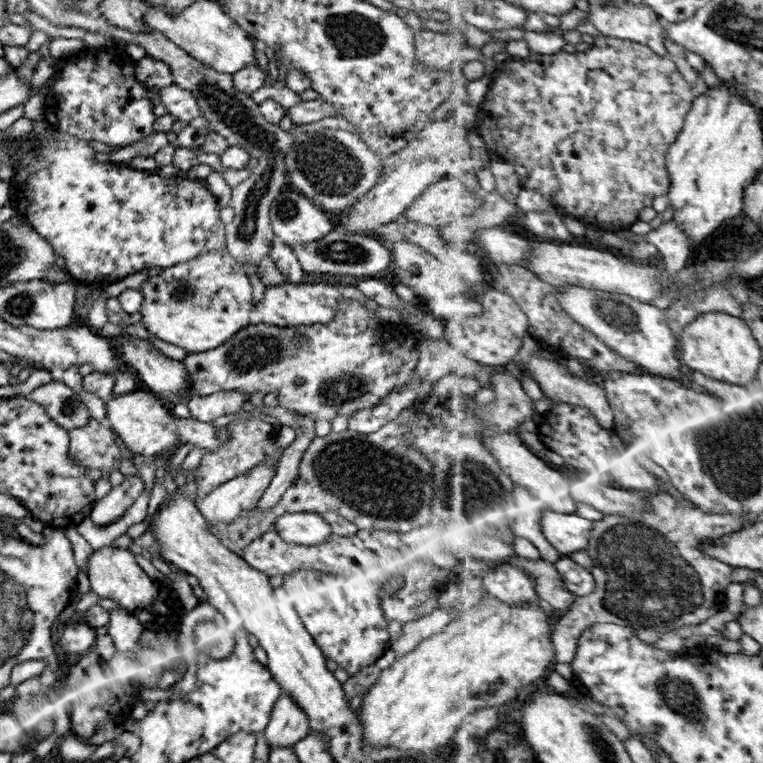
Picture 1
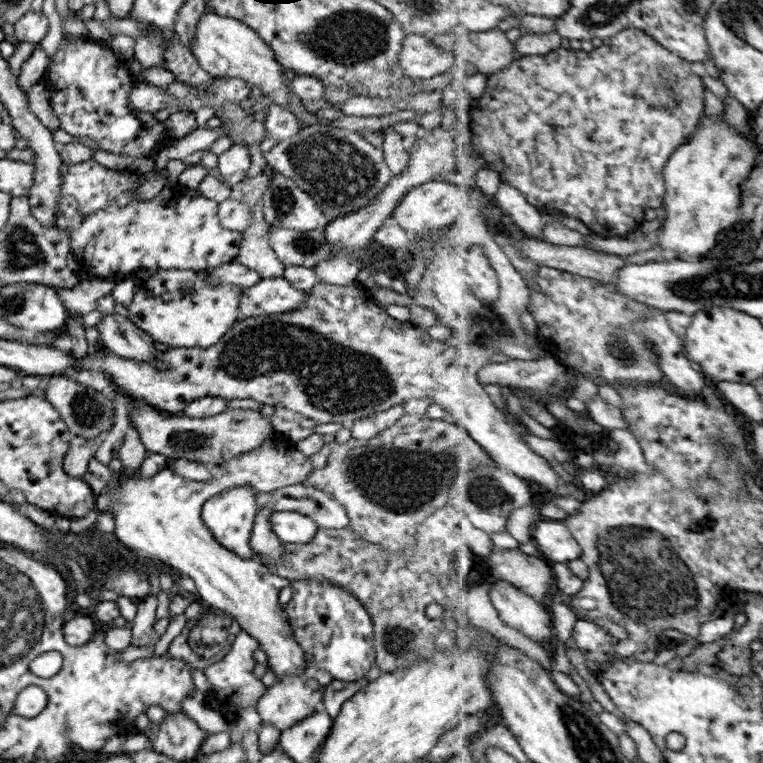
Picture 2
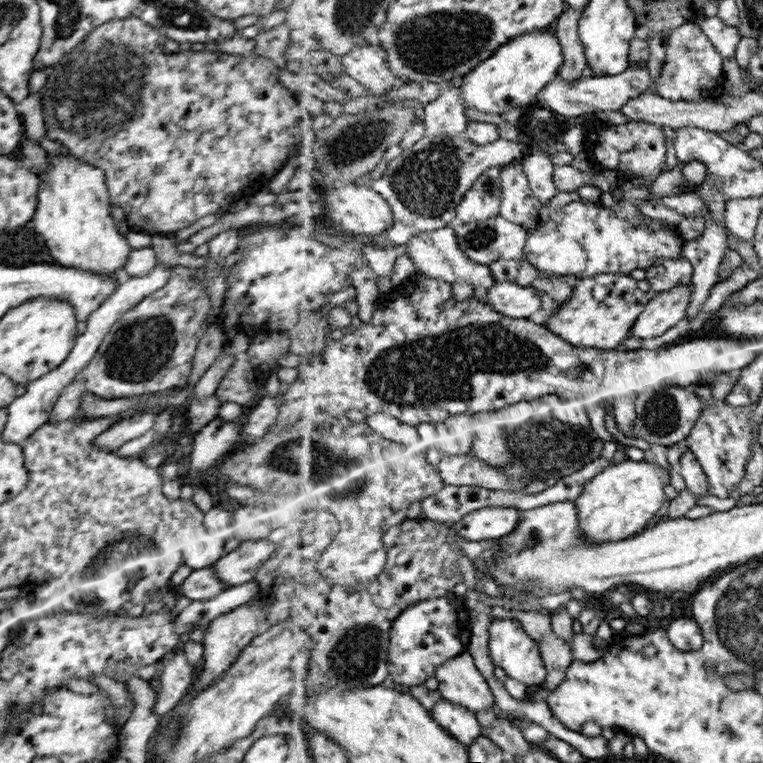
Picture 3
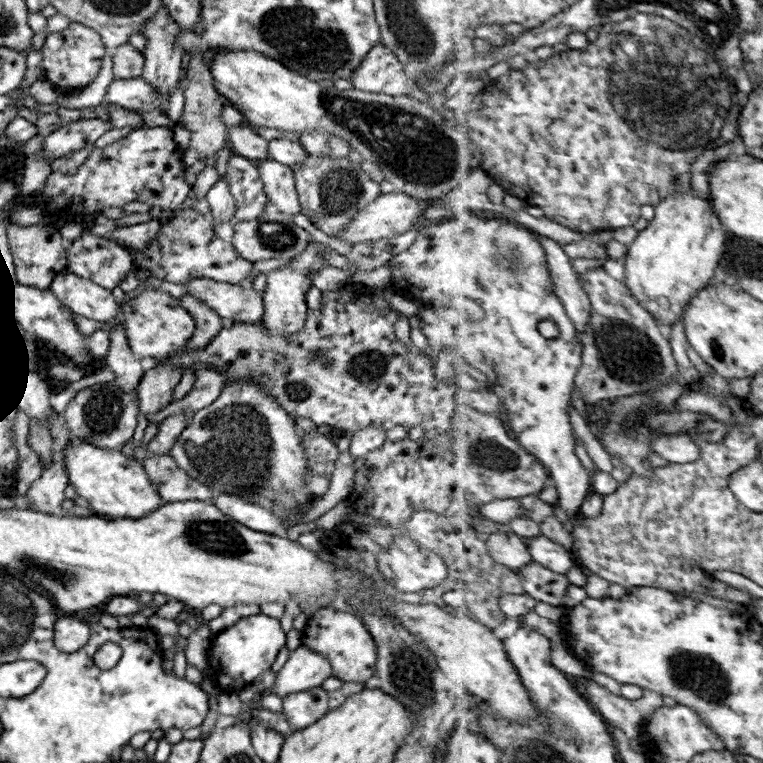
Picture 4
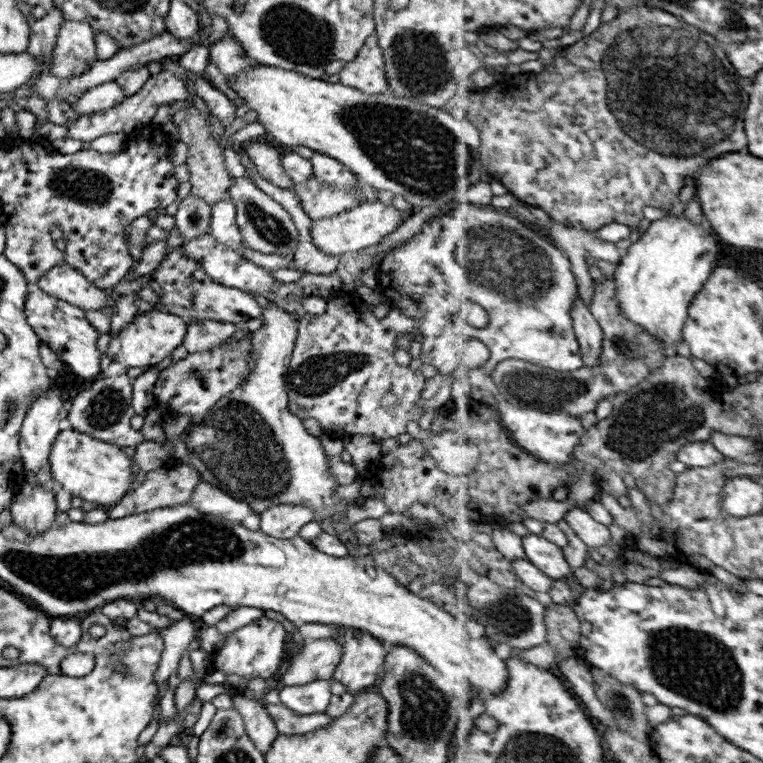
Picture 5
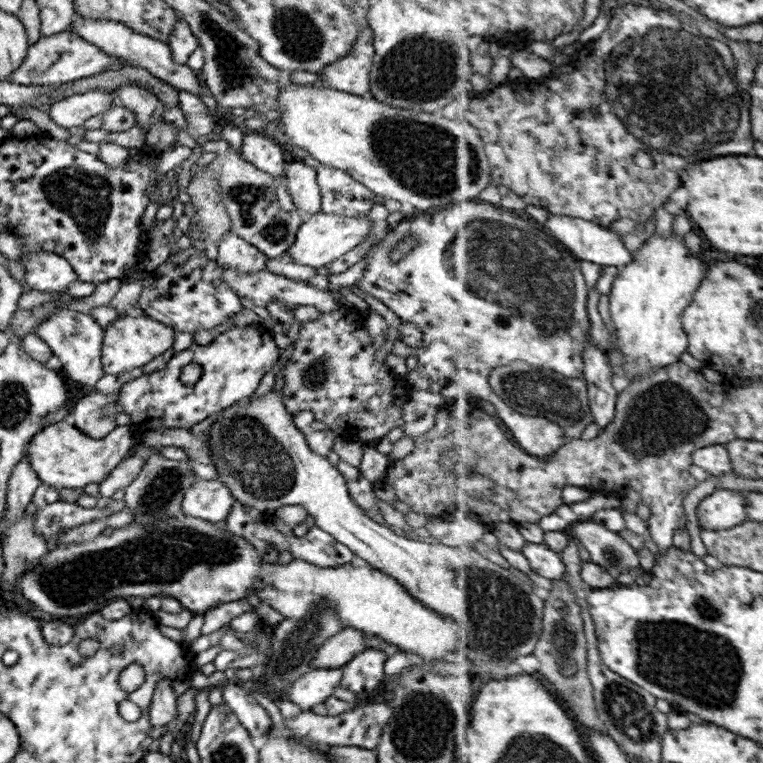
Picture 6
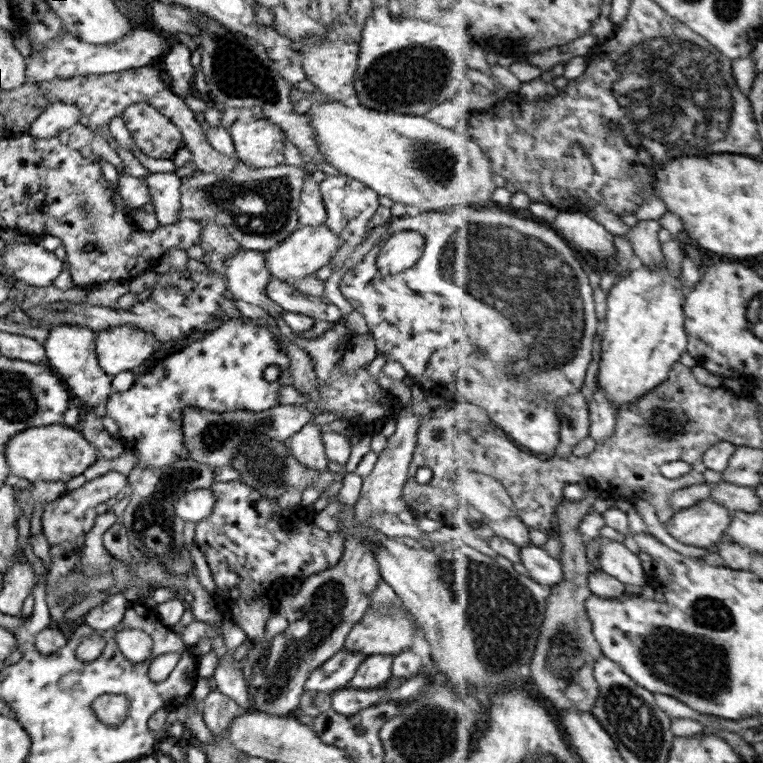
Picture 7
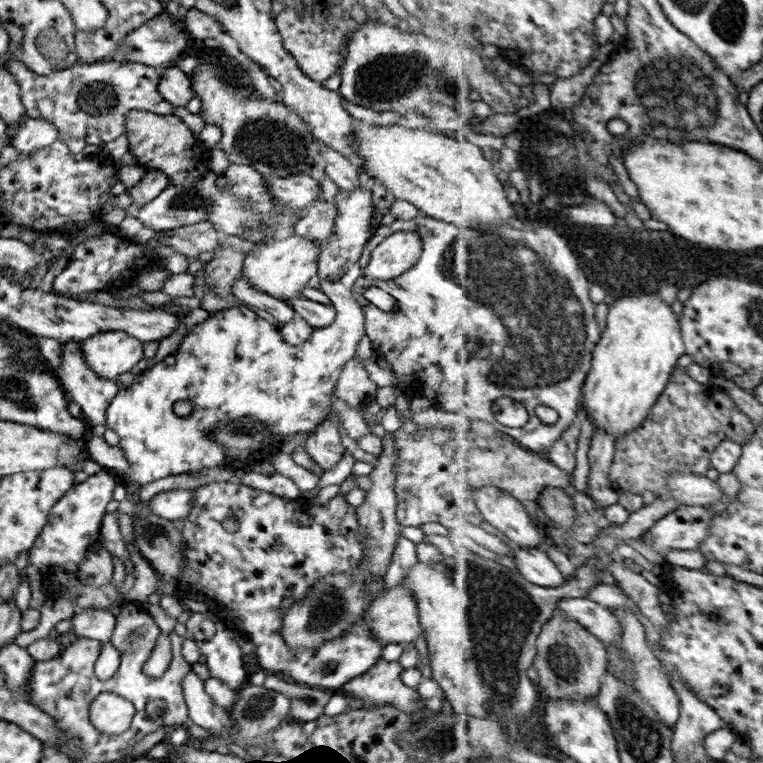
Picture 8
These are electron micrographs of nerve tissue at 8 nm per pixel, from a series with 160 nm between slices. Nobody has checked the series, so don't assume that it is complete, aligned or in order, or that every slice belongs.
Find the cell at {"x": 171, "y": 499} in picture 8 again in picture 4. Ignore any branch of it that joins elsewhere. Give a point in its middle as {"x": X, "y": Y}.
{"x": 253, "y": 517}

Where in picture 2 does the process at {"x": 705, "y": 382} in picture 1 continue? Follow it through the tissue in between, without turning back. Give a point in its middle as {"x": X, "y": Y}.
{"x": 744, "y": 397}

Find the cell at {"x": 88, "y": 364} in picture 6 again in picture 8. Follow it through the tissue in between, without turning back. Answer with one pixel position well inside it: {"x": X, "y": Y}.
{"x": 82, "y": 386}

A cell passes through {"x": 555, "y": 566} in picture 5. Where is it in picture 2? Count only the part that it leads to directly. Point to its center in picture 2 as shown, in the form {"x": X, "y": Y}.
{"x": 553, "y": 539}

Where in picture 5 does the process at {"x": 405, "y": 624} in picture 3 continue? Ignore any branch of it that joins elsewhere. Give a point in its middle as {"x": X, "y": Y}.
{"x": 362, "y": 655}

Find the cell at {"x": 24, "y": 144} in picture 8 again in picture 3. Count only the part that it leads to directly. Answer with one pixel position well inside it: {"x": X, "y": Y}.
{"x": 597, "y": 94}

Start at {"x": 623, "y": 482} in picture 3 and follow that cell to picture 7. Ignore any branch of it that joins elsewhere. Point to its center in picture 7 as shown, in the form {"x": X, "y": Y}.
{"x": 57, "y": 453}

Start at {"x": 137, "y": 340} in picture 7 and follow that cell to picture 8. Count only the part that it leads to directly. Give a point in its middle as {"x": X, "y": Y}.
{"x": 109, "y": 355}

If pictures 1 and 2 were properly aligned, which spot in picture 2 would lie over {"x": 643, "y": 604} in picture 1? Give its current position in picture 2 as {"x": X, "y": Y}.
{"x": 639, "y": 606}

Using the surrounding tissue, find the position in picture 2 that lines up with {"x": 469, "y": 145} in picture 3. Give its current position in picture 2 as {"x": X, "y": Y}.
{"x": 297, "y": 146}

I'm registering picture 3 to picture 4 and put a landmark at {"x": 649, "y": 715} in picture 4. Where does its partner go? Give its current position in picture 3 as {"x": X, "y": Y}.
{"x": 109, "y": 716}

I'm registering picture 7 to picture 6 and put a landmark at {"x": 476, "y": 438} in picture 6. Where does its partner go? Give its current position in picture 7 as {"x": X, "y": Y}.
{"x": 476, "y": 438}

